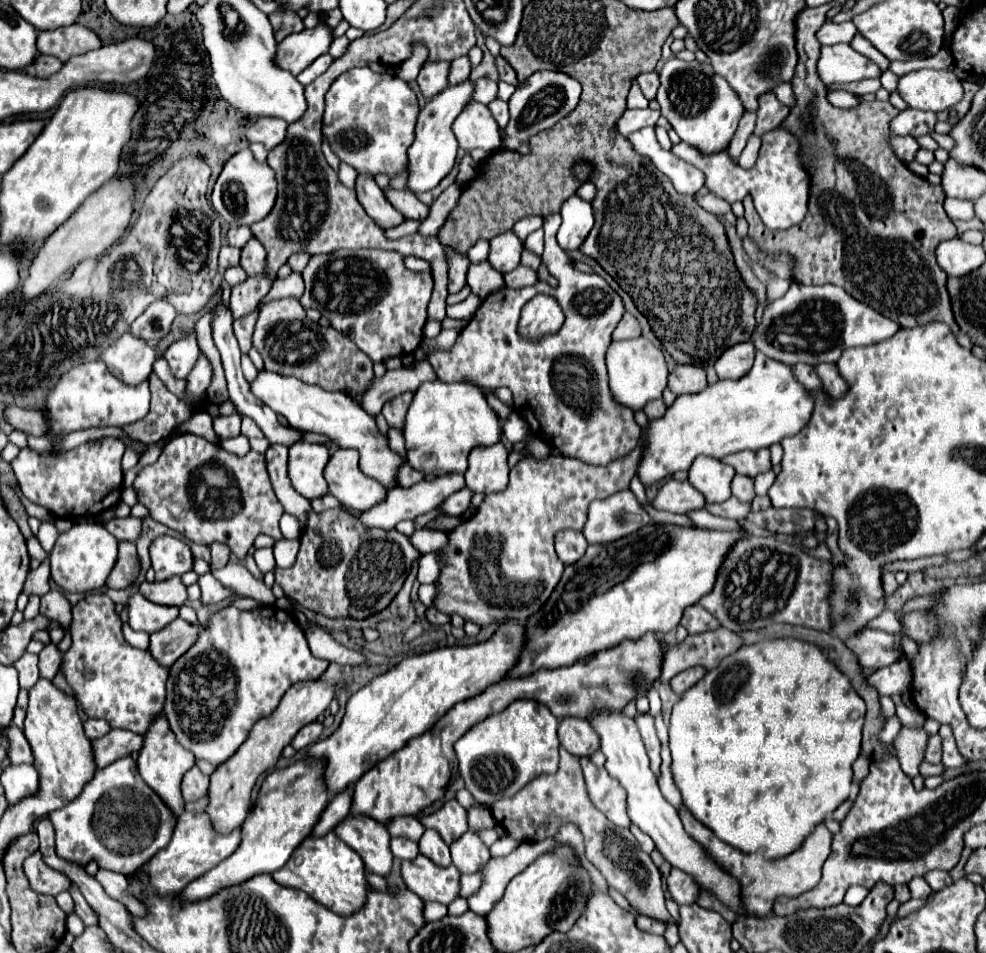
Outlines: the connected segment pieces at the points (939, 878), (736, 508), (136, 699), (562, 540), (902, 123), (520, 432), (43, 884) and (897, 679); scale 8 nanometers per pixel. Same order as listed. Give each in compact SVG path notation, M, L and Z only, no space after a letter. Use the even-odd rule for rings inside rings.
M940 870L928 872L928 876L924 876L924 878L926 878L926 882L930 884L930 888L932 888L934 892L938 892L938 890L942 890L944 886L950 886L950 884L952 884L950 874L948 874L948 872L940 872Z
M734 496L724 502L724 504L708 504L706 506L708 512L716 514L716 516L722 516L722 518L732 518L732 520L744 520L750 512L750 504L744 504L740 500L736 500Z
M90 594L72 608L72 646L64 654L64 674L68 684L76 690L84 712L90 718L102 718L112 728L124 728L132 732L146 734L152 722L162 714L166 698L166 678L168 668L156 664L148 650L138 650L130 646L122 636L122 620L114 612L114 602L106 594Z
M558 532L556 534L556 552L564 564L574 564L584 556L588 542L582 532Z
M906 108L892 120L892 132L898 136L922 136L930 134L934 130L938 116L934 112L924 112L924 110L914 110Z
M512 412L508 416L508 420L504 422L504 436L512 444L516 444L520 440L526 440L526 436L528 436L528 422L518 412Z
M40 852L32 854L32 856L24 862L24 872L26 872L28 880L30 880L32 890L38 892L38 894L58 896L60 892L64 892L64 890L70 888L70 880L68 880L64 874L48 868L48 866L40 860Z
M902 658L900 662L894 662L892 666L876 670L872 676L868 676L868 684L876 688L880 696L890 696L890 694L910 690L912 672L908 668L908 660Z

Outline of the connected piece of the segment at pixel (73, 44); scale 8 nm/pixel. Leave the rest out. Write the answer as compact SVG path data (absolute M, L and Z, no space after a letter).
M80 24L44 30L44 32L38 32L38 38L36 38L36 48L42 54L52 54L62 62L68 62L72 56L80 56L100 46L102 46L100 38L92 30Z

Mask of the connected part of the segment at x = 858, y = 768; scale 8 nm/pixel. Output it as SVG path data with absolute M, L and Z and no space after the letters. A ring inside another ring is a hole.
M860 754L858 760L854 762L854 780L856 780L856 782L862 782L862 778L868 774L868 766L870 766L868 756Z

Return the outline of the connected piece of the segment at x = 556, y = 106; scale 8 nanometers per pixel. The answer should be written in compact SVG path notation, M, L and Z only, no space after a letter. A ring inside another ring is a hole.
M542 70L532 74L526 82L520 82L512 98L508 100L508 110L510 110L510 122L504 128L504 138L502 138L502 150L518 152L520 146L528 144L532 136L538 132L544 132L552 128L556 122L560 122L564 116L568 116L578 100L580 100L580 82L570 78L564 72L550 72Z

